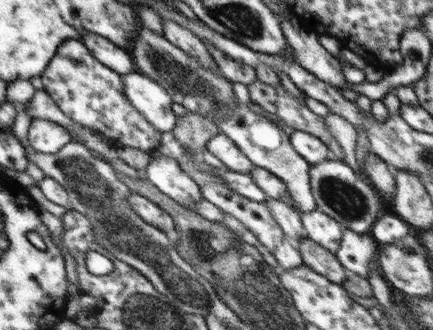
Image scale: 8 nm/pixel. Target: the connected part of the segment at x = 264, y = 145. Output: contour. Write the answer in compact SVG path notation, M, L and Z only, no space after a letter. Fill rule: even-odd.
M243 104L223 121L216 122L216 125L219 133L231 138L255 167L264 168L283 180L299 212L305 213L316 209L310 190L310 164L293 148L288 135L275 119L265 113L255 114Z

